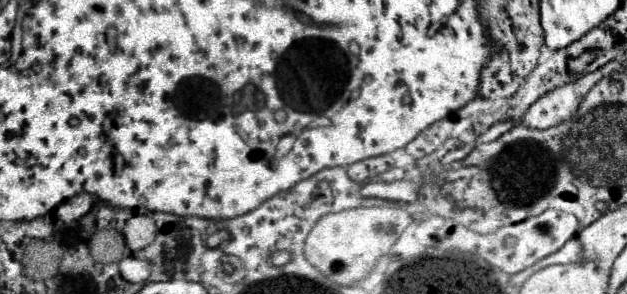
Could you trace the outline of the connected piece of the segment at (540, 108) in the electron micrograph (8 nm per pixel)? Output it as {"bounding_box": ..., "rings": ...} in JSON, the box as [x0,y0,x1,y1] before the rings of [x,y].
{"bounding_box":[523,64,611,128],"rings":[[[605,64],[597,68],[591,74],[583,74],[579,80],[569,82],[561,88],[555,88],[547,94],[543,94],[523,116],[523,124],[527,128],[551,128],[561,124],[563,120],[569,120],[577,115],[579,102],[585,98],[585,94],[605,76],[611,74],[611,64]]]}

